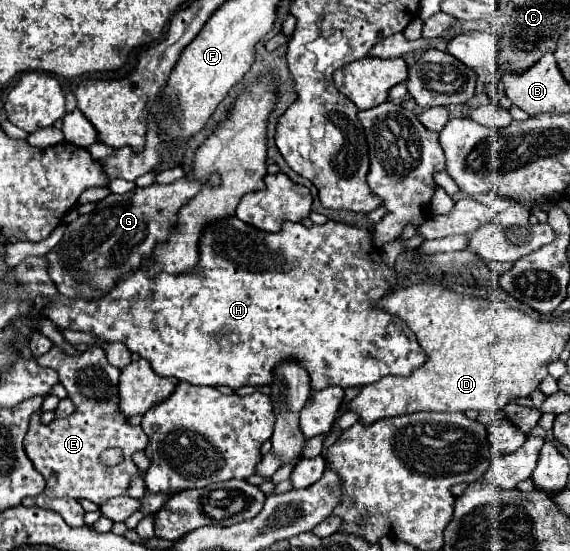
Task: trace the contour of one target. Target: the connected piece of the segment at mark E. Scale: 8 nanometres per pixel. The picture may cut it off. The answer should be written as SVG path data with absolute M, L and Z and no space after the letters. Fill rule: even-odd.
M94 343L92 351L86 351L78 357L66 355L62 349L52 347L46 355L38 357L36 363L40 367L50 367L60 375L60 383L64 385L68 399L72 399L76 413L66 419L54 419L44 425L40 421L42 409L38 409L32 419L28 433L24 437L24 451L28 453L34 467L46 479L46 489L38 497L24 499L26 507L44 507L56 511L70 527L84 525L84 509L80 505L82 499L90 499L98 505L104 505L110 497L124 495L128 491L130 479L136 475L136 463L132 455L136 451L144 451L148 445L148 437L142 427L132 427L126 415L120 415L120 397L118 397L118 377L120 369L112 367L104 355L104 351ZM108 447L120 447L124 451L124 461L120 467L106 469L100 463L100 453Z

